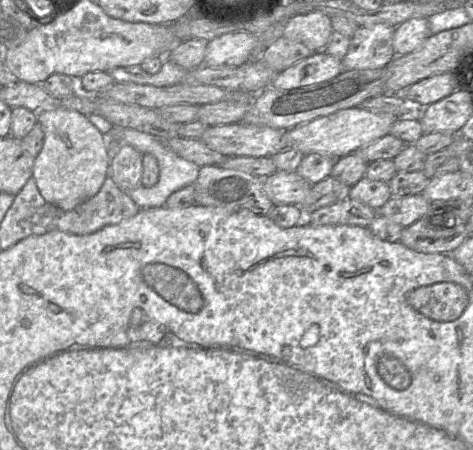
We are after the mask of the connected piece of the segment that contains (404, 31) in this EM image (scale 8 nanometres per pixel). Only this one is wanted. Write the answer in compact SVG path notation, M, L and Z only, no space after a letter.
M412 18L402 22L393 30L395 56L403 56L413 52L429 35L427 18Z

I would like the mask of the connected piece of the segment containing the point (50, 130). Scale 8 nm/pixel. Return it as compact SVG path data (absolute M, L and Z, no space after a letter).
M57 108L38 113L44 132L43 146L36 156L32 177L42 197L50 204L72 210L96 195L107 178L106 136L78 111Z

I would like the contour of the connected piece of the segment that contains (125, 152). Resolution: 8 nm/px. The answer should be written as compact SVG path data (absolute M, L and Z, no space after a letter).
M123 145L112 161L112 179L116 186L130 193L141 184L142 154L130 145Z

